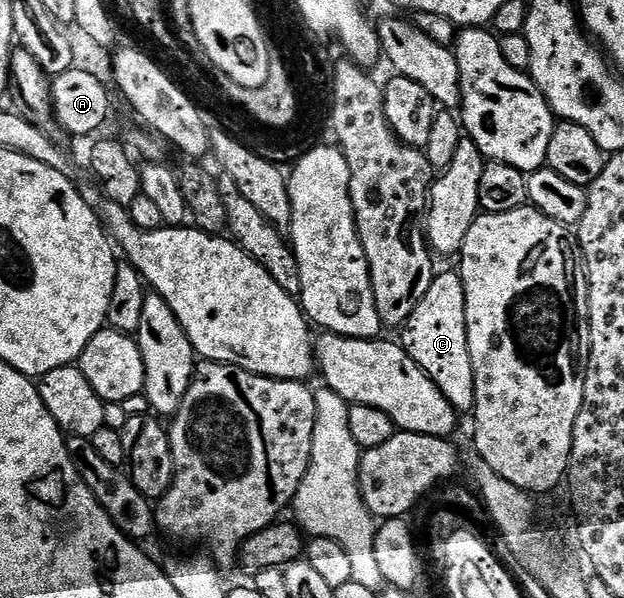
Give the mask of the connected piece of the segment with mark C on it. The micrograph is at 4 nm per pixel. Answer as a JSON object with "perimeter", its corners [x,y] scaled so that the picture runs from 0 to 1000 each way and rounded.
{"perimeter":[[[728,452],[699,458],[697,468],[688,477],[688,490],[675,497],[668,517],[652,532],[643,548],[643,579],[652,587],[652,595],[684,625],[707,651],[707,657],[729,681],[731,689],[753,689],[761,677],[761,625],[755,609],[755,585],[748,569],[748,510],[745,507],[745,483],[742,467]]]}

